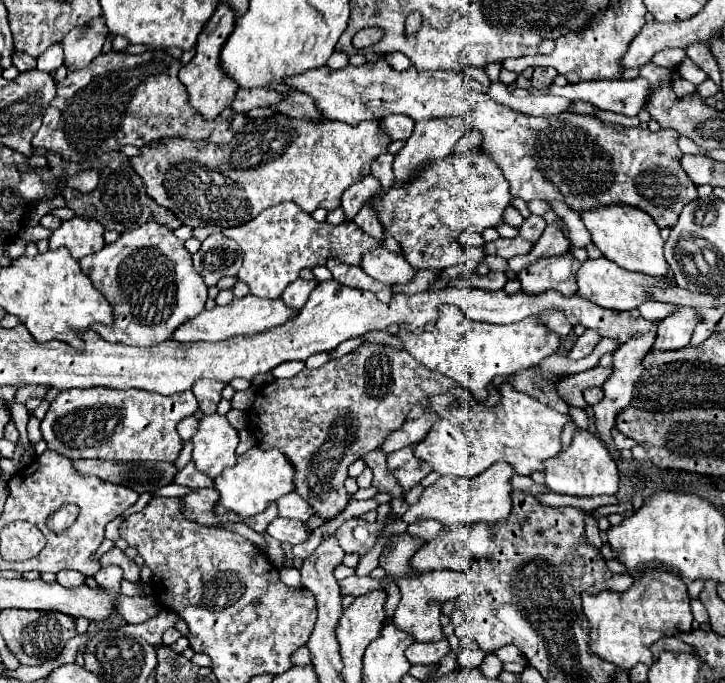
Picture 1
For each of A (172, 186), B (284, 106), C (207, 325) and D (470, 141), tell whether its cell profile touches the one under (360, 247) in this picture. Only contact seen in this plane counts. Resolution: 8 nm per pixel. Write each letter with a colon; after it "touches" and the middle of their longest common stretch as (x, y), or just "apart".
A: touches (267, 209)
B: apart
C: touches (263, 297)
D: apart

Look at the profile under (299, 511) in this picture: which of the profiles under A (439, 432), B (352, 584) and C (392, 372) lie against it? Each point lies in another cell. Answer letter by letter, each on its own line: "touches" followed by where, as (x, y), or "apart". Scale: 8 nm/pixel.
A: apart
B: apart
C: touches (306, 501)

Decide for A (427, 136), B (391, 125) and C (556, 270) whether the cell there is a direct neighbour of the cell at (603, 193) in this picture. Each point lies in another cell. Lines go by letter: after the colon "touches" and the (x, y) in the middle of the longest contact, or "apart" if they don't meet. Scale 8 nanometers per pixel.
A: touches (447, 116)
B: touches (400, 114)
C: apart

